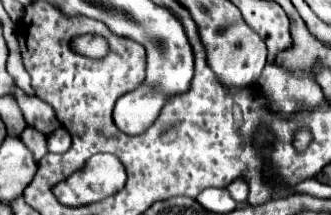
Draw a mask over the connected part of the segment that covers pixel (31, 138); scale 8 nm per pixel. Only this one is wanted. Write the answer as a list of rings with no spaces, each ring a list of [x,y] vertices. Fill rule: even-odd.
[[[27,126],[27,128],[21,132],[19,138],[21,138],[21,140],[25,142],[25,146],[33,152],[33,158],[43,158],[43,156],[47,154],[47,138],[45,138],[45,134],[37,132],[35,128]]]

